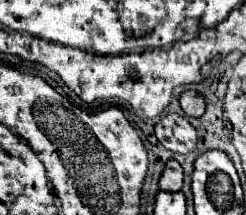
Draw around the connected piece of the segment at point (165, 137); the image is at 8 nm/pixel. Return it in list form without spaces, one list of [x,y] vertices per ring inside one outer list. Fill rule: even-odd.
[[[167,114],[155,124],[157,140],[175,154],[189,154],[197,146],[197,132],[181,114]]]

